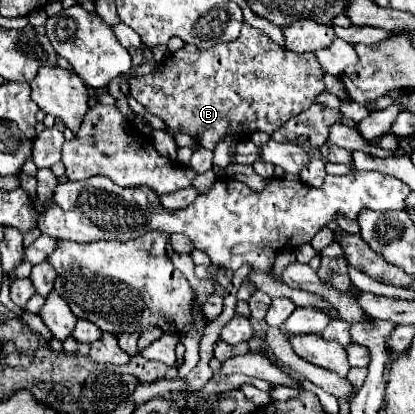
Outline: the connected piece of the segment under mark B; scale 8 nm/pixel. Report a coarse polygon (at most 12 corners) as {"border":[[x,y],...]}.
{"border":[[244,25],[132,97],[204,149],[272,133],[326,89],[314,53]]}

